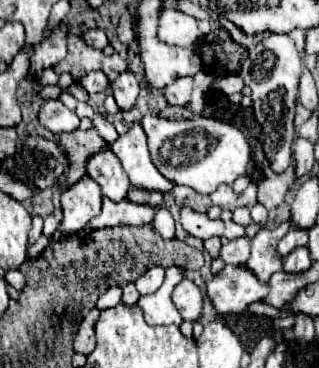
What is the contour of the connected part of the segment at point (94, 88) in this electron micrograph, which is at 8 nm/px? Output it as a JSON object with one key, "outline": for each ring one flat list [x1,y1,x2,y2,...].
{"outline":[[92,71,92,73,88,73,82,81,80,81,80,85,90,93,90,95,94,95,94,93,100,93,100,91,104,91,104,81,106,81,106,89,108,89,108,77,102,73,102,71]]}

